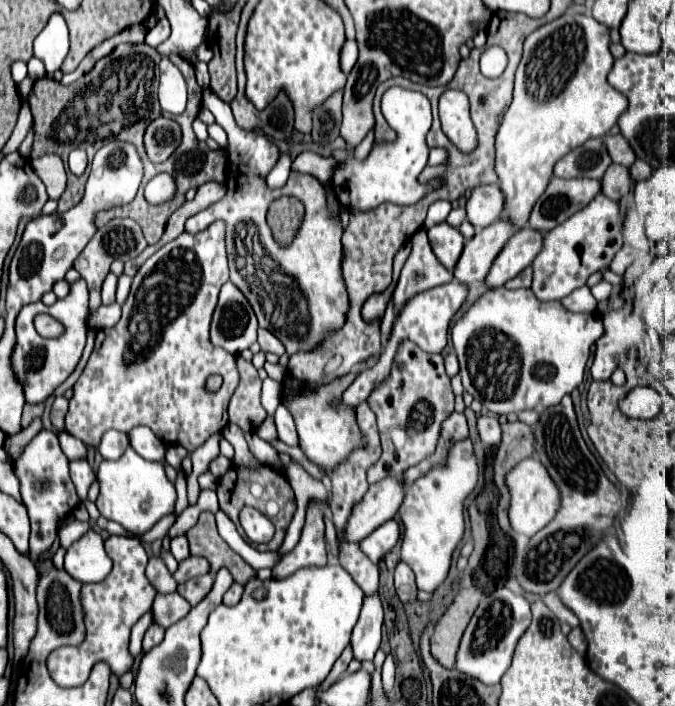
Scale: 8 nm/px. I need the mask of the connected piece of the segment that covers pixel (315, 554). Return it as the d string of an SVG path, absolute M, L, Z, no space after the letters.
M312 498L306 508L306 522L300 540L292 552L288 552L274 568L274 578L286 578L306 564L326 564L326 540L324 540L324 502Z

